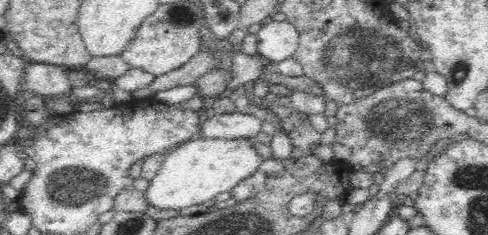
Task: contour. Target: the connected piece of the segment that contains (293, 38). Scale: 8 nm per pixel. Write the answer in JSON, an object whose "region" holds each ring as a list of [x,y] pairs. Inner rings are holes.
{"region":[[[271,18],[262,24],[256,35],[256,53],[276,63],[292,58],[300,42],[298,29],[294,25],[288,21],[278,22]]]}

